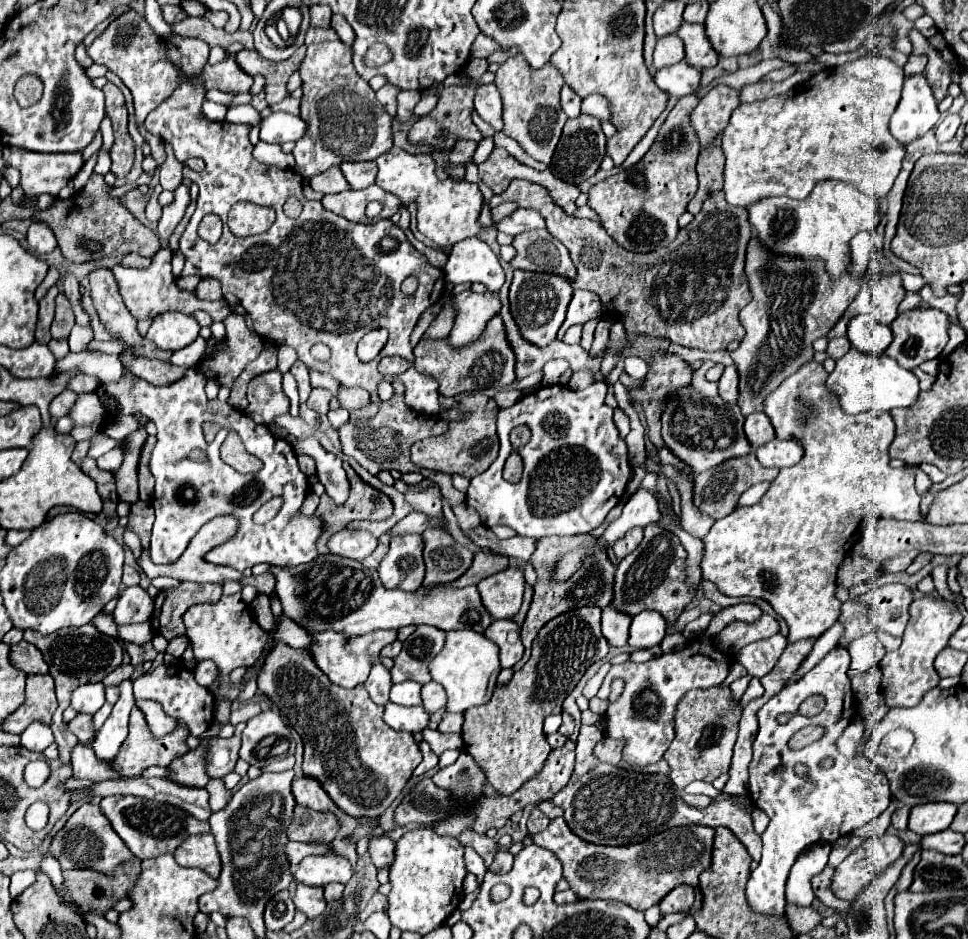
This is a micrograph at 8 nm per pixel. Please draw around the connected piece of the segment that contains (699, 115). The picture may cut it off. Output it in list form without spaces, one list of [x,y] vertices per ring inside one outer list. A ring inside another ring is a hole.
[[[727,85],[713,87],[691,111],[691,125],[699,137],[701,149],[707,149],[717,135],[727,127],[733,109],[739,105],[739,91],[735,101],[735,89]]]

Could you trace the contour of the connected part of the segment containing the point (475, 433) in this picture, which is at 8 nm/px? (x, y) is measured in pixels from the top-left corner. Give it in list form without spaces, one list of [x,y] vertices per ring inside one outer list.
[[[481,393],[466,394],[457,403],[461,409],[471,411],[471,415],[463,423],[449,423],[449,431],[443,437],[427,437],[417,441],[411,447],[411,461],[419,467],[441,471],[441,473],[459,473],[465,479],[473,479],[483,473],[499,451],[499,439],[495,433],[495,411],[497,405],[493,399],[483,399]]]

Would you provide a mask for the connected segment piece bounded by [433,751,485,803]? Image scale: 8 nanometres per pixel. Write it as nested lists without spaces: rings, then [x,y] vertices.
[[[461,751],[461,755],[457,757],[457,761],[453,765],[443,767],[433,775],[433,781],[435,781],[435,785],[449,789],[455,795],[455,799],[463,797],[463,801],[471,803],[473,799],[483,795],[485,775],[475,765],[473,757],[465,751]]]

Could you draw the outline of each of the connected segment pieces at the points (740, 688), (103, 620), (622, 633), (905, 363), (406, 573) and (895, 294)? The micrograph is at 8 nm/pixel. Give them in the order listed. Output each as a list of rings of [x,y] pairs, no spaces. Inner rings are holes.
[[[745,675],[745,677],[741,677],[741,679],[737,679],[737,681],[731,683],[731,691],[733,691],[735,701],[741,699],[741,695],[745,693],[745,689],[747,689],[747,685],[749,685],[749,681],[751,681],[751,675]]]
[[[99,613],[99,615],[93,619],[93,625],[95,625],[101,633],[105,633],[105,635],[117,639],[117,625],[111,621],[111,615]]]
[[[605,607],[601,617],[601,633],[611,647],[625,647],[629,635],[631,619],[625,613],[615,613],[615,609]]]
[[[913,309],[913,311],[899,313],[899,317],[891,323],[893,343],[885,353],[905,369],[913,369],[913,367],[919,367],[923,361],[937,359],[949,341],[947,325],[949,325],[949,319],[939,309]]]
[[[393,535],[391,547],[387,555],[381,559],[379,577],[387,589],[401,589],[401,591],[415,591],[421,587],[425,577],[425,563],[423,563],[423,535]]]
[[[889,273],[883,277],[873,277],[869,281],[869,287],[873,291],[869,315],[873,315],[879,323],[889,325],[897,317],[897,307],[905,297],[901,275]]]

